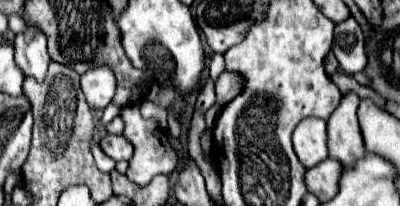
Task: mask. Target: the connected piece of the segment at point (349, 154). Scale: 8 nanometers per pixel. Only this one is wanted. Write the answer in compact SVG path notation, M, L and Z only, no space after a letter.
M348 93L342 97L338 109L328 119L328 151L330 157L338 159L344 169L350 169L358 159L366 155L362 131L356 121L358 95Z

